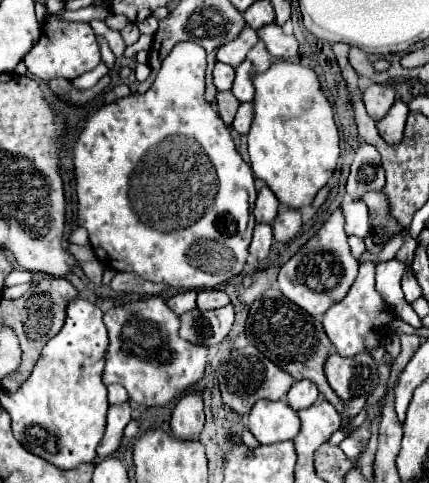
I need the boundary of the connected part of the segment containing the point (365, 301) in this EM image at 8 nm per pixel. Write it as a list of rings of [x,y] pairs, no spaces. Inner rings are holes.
[[[361,264],[359,274],[357,274],[353,286],[349,288],[347,296],[341,302],[333,304],[329,308],[329,312],[323,316],[323,328],[329,336],[329,340],[333,342],[333,346],[337,348],[337,354],[351,358],[351,356],[365,350],[365,338],[371,332],[381,334],[381,336],[389,336],[389,326],[391,326],[393,320],[395,320],[395,316],[391,314],[391,308],[385,304],[385,300],[375,290],[375,270],[373,270],[373,266],[371,264]]]

